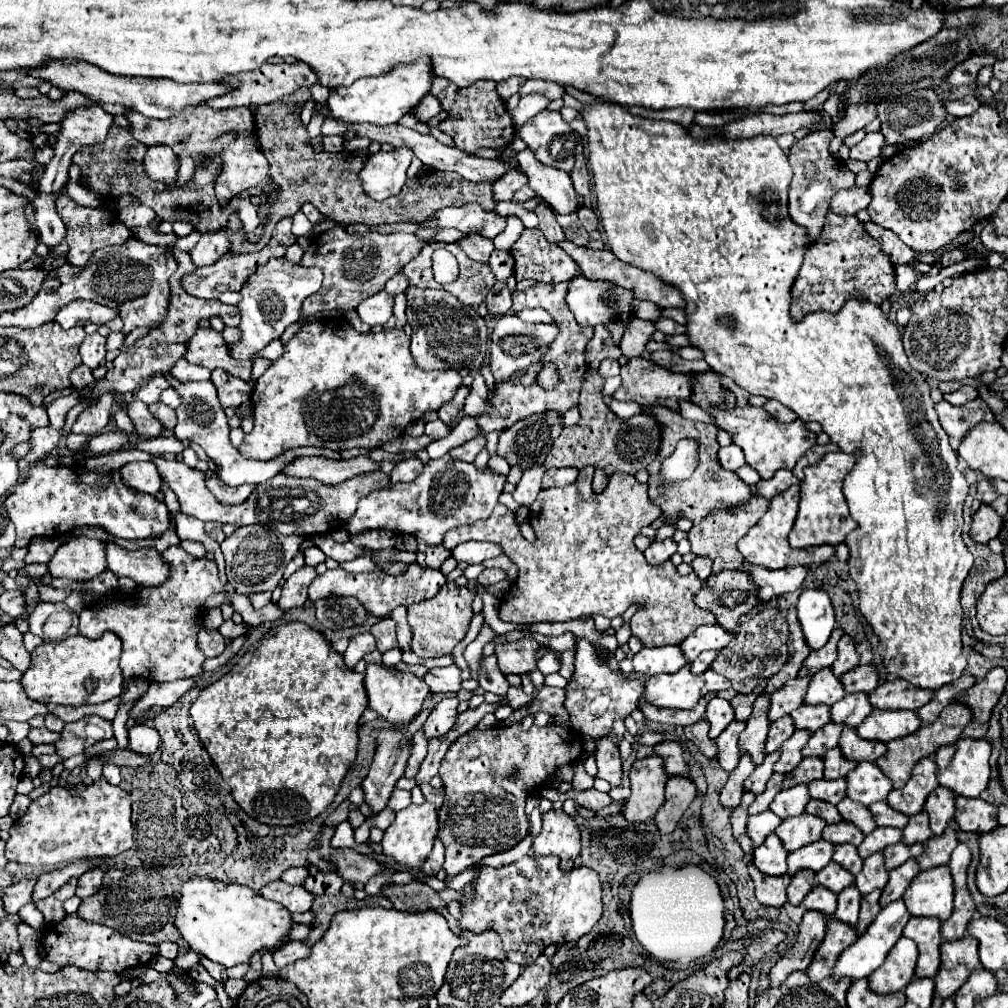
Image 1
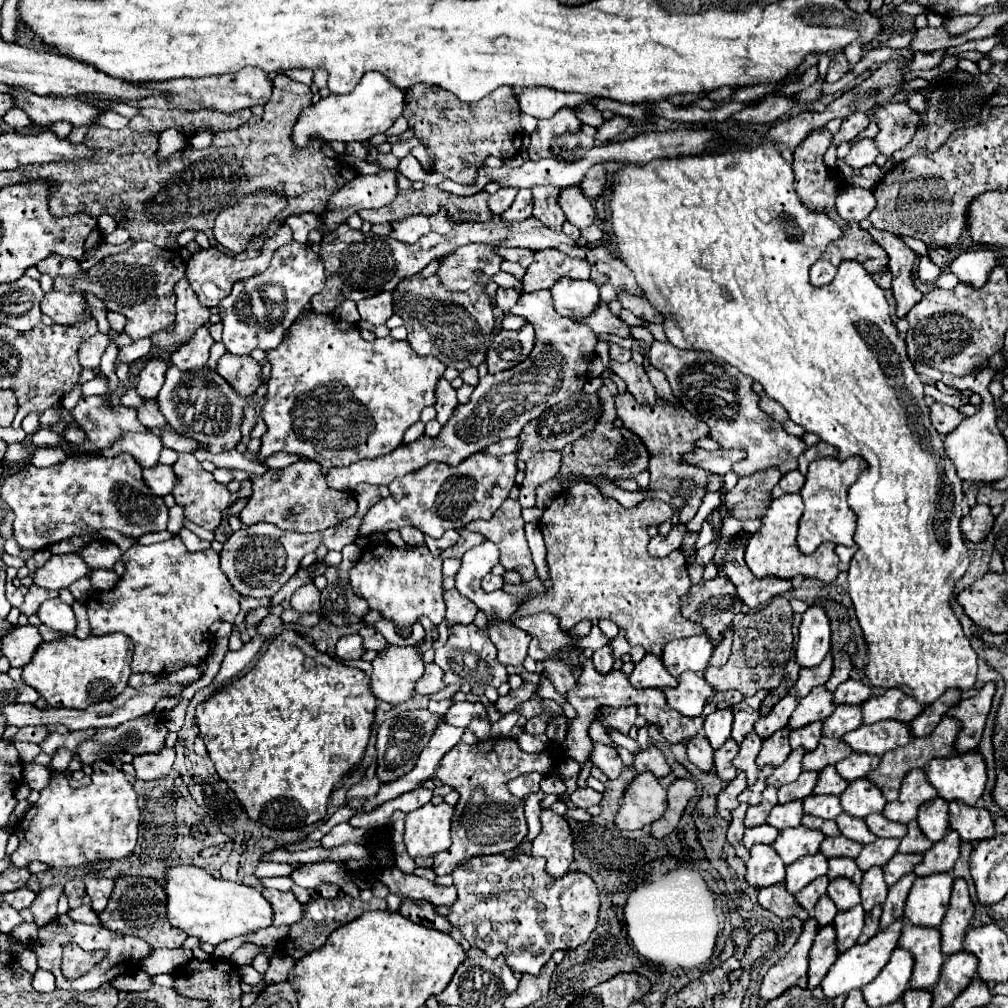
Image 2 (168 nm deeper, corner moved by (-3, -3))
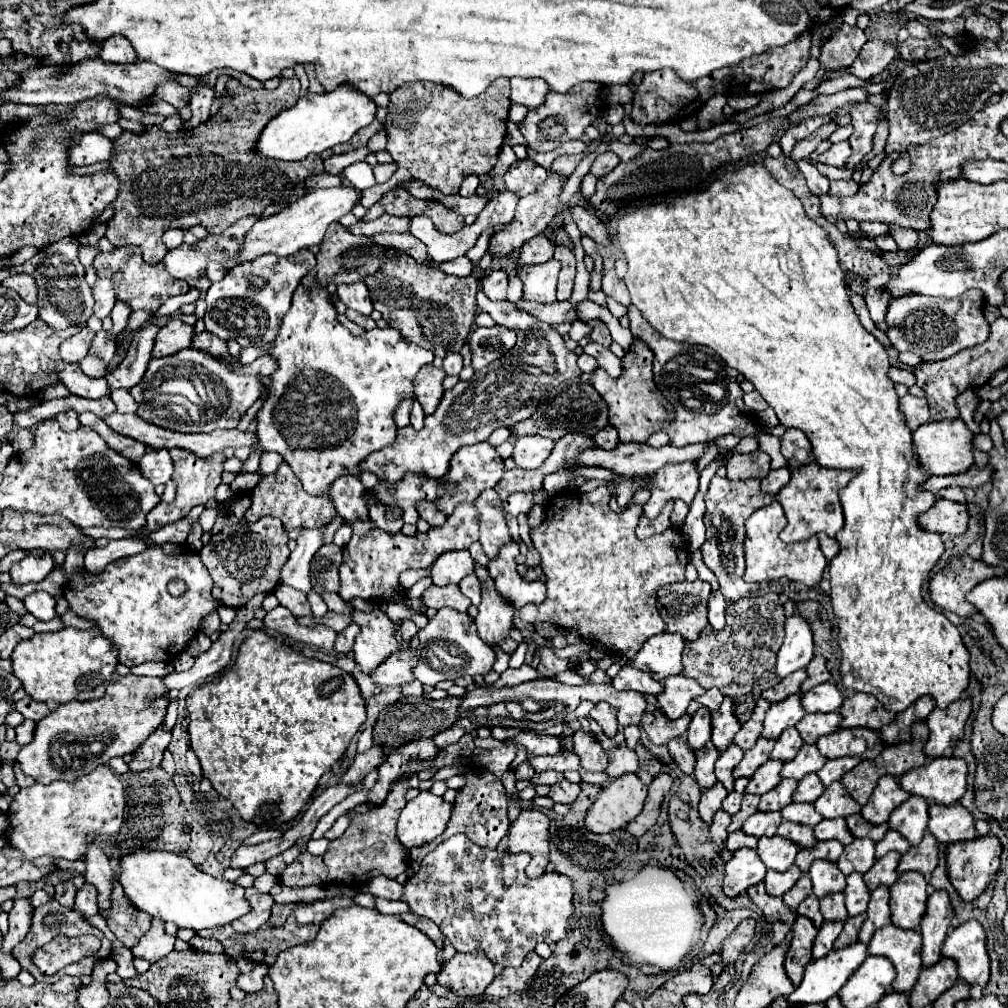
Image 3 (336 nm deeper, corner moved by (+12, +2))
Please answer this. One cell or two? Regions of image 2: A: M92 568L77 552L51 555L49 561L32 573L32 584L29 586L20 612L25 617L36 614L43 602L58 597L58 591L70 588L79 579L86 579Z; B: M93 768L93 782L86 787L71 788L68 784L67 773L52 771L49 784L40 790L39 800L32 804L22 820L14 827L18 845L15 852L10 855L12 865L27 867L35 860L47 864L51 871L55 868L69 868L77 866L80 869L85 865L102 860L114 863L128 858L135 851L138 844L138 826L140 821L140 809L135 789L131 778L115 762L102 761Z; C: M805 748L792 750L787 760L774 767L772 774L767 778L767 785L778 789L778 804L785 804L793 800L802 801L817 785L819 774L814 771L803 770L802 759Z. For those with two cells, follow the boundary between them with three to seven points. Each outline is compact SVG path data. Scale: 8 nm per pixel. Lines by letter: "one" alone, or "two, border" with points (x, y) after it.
A: two, border (32, 583), (37, 583), (47, 590), (57, 591)
B: one
C: two, border (803, 770), (794, 780), (784, 783), (777, 788)

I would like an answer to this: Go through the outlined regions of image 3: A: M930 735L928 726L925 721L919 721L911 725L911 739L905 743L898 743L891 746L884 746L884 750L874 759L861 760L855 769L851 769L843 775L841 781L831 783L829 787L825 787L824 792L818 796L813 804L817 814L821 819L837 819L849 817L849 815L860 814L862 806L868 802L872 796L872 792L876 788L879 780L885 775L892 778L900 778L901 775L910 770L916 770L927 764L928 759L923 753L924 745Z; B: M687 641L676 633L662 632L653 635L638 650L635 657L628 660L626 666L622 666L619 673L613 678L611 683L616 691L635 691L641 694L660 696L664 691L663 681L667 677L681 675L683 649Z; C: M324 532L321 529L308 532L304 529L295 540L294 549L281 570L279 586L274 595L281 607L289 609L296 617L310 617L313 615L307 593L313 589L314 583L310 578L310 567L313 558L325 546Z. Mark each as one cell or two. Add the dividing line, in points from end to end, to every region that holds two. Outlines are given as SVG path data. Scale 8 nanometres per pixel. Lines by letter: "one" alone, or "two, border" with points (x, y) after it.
A: two, border (841, 781), (844, 789), (861, 806)
B: two, border (627, 665), (643, 670), (662, 682)
C: two, border (279, 585), (288, 584), (294, 586), (305, 594)

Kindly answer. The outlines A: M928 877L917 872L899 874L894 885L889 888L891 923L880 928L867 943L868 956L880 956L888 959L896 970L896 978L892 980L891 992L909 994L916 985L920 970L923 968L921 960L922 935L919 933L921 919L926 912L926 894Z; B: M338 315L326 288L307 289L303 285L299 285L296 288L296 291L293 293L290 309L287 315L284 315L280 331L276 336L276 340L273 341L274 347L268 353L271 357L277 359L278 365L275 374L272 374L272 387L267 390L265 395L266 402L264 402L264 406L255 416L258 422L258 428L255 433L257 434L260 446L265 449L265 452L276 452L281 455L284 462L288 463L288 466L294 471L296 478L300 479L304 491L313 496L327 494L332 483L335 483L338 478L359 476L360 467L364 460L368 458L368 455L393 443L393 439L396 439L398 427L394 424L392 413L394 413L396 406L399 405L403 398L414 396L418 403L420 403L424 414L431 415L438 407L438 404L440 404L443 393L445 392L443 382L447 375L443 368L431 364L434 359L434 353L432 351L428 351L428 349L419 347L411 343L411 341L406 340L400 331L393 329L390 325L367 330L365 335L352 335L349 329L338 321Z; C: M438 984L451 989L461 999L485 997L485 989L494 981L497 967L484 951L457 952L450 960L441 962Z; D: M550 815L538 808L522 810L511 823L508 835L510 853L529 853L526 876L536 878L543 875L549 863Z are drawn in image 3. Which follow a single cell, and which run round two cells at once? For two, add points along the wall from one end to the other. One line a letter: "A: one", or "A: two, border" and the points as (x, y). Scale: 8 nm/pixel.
A: two, border (891, 922), (900, 928), (914, 928), (918, 930)
B: two, border (430, 364), (426, 364), (413, 377), (413, 395)
C: one
D: one

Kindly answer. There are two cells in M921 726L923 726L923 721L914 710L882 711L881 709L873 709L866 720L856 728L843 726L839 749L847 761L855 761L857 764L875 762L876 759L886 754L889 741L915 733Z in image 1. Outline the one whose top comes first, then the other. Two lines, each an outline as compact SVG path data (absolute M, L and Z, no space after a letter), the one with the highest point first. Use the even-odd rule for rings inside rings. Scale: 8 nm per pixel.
M873 709L866 720L855 729L861 739L887 744L889 741L915 733L921 726L923 726L923 721L914 710Z
M843 726L839 749L847 761L855 761L858 764L875 762L876 759L886 754L887 744L861 739L858 737L855 728Z

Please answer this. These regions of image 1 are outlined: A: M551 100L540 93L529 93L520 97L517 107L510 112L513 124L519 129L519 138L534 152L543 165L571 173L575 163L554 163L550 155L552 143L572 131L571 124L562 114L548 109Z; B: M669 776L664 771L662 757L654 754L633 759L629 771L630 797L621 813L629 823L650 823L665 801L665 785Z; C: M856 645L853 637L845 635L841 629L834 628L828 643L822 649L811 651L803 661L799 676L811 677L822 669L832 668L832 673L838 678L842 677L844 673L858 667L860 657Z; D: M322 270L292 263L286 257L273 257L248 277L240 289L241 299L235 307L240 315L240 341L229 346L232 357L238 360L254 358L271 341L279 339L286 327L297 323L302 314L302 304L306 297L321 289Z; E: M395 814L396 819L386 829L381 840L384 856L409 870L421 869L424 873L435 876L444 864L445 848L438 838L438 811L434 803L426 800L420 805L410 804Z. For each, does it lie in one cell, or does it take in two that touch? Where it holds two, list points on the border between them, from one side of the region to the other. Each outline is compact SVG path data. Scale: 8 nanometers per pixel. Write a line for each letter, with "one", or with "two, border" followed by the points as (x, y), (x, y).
A: two, border (546, 109), (540, 111), (518, 127)
B: one
C: two, border (844, 634), (836, 645), (837, 656), (831, 667)
D: one
E: two, border (437, 838), (426, 855), (425, 861), (420, 866), (421, 868)

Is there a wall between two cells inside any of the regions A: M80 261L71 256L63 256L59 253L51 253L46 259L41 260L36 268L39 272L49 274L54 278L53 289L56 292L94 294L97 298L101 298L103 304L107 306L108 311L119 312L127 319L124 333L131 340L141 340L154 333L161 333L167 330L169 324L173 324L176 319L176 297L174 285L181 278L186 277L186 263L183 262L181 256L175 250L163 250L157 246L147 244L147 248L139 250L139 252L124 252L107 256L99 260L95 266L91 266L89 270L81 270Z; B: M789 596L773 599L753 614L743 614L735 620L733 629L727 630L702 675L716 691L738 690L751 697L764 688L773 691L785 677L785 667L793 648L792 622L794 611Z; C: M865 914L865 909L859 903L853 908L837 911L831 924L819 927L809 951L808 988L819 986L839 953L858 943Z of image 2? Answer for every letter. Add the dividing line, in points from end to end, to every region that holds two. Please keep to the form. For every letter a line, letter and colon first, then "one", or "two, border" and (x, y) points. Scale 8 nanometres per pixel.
A: two, border (85, 272), (83, 276), (58, 275), (54, 279)
B: two, border (733, 629), (733, 639), (727, 661), (720, 666), (708, 666)
C: two, border (832, 923), (836, 933), (835, 947), (839, 952)

